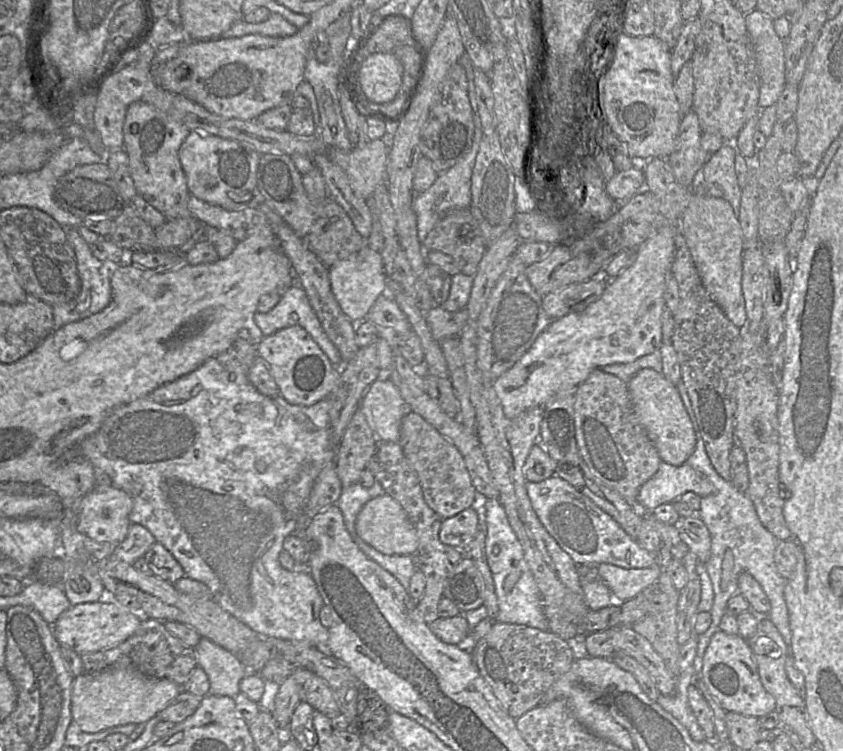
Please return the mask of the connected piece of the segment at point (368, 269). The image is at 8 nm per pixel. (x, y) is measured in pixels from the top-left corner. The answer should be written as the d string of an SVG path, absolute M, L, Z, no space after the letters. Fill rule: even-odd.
M365 244L358 252L328 268L330 286L342 312L352 322L366 320L366 316L377 300L386 292L386 275L380 252Z

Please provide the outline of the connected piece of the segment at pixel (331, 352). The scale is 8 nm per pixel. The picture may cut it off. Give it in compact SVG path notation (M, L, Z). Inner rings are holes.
M299 284L285 289L277 305L269 312L256 312L254 322L264 337L290 326L301 326L317 343L334 367L341 369L345 364L339 351L325 334L309 303L306 292Z

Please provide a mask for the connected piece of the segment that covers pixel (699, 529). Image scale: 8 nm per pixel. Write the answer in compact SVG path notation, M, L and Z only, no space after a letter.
M696 514L689 517L679 516L675 527L682 541L705 564L710 557L711 537L704 522Z

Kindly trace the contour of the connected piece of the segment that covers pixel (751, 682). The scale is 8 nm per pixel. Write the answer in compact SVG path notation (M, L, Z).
M721 630L713 634L702 658L701 677L710 695L725 712L760 718L775 710L775 699L762 686L748 643L740 635L726 634Z

